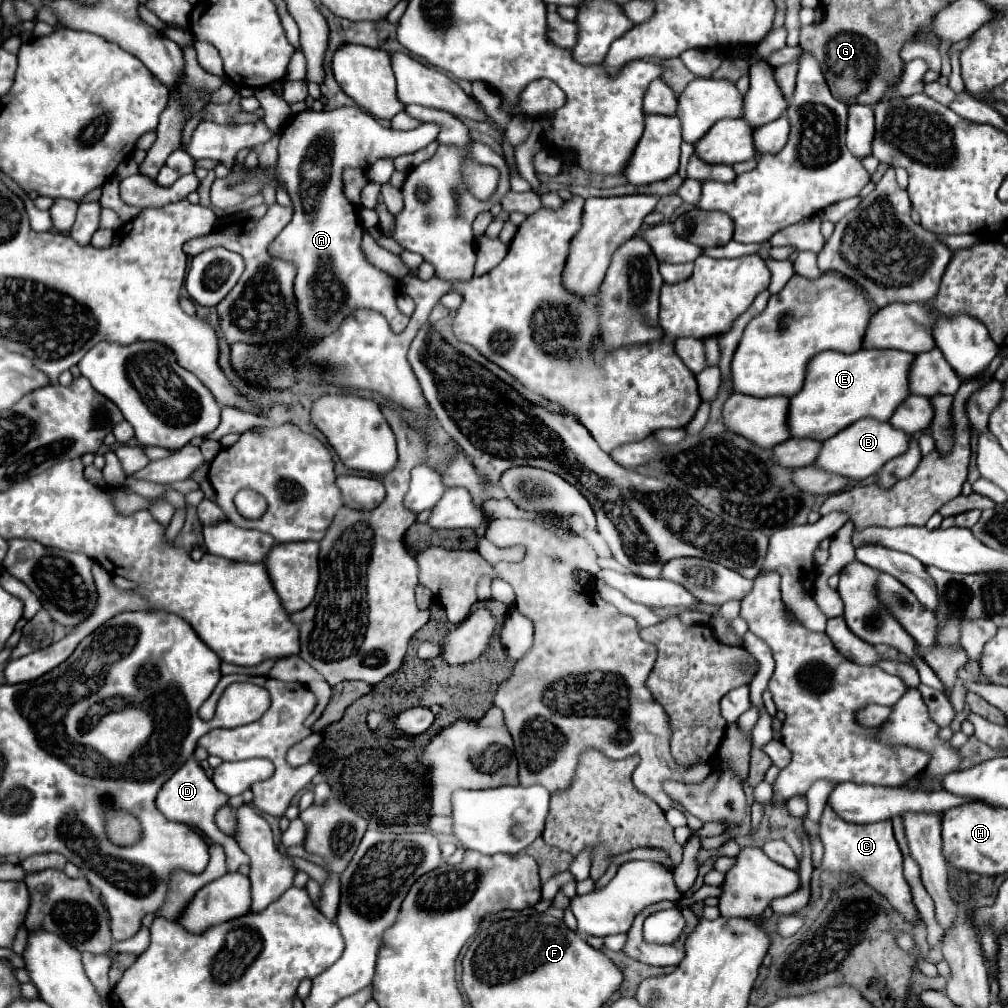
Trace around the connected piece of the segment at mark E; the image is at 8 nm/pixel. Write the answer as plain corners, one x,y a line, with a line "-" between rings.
860,349
856,353
840,353
840,351
822,351
808,363
808,375
800,393
790,399
790,415
788,425
792,437
802,439
818,439
826,441
838,431
846,429
858,419
874,417
878,421
888,421
892,413
902,405
902,401
910,395
908,389
908,369
916,355
896,351
896,349

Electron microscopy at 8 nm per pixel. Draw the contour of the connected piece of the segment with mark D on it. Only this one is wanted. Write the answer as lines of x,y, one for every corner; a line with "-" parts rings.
190,759
186,761
166,783
164,787
160,789
158,793
158,809
162,811
162,815
170,821
178,821
178,823
186,823
190,827
196,827
200,831
204,831
214,843
220,843
226,851
226,863
228,863
228,869
230,871
236,871
240,865
250,865
250,859
246,857
246,853
236,845
236,841
232,837
228,837
226,833
222,833
214,821
214,815
216,811
228,801
228,797
224,793
220,793
214,783
206,777
204,769
200,767
200,763
196,759

